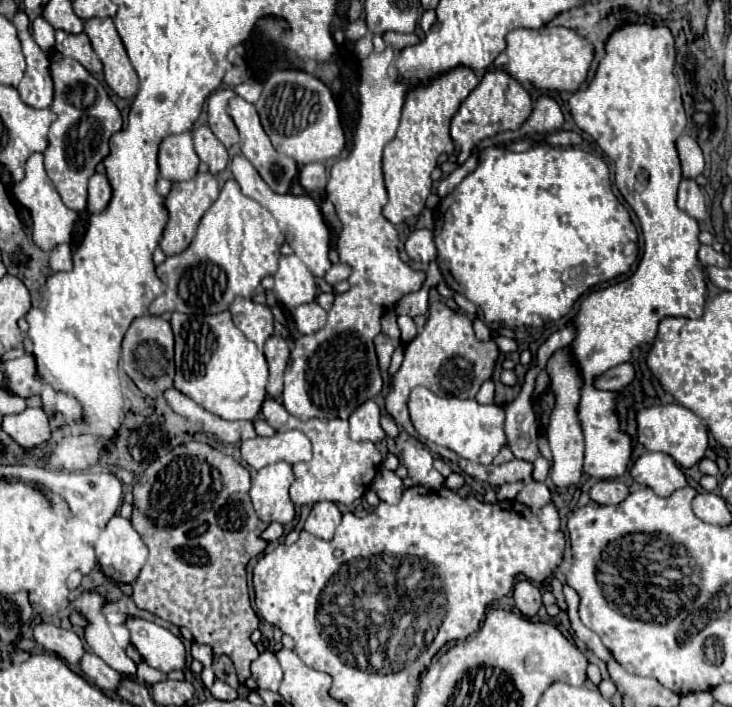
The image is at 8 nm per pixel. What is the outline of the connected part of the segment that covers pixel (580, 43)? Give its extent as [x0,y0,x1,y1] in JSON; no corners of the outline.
[505,27,593,91]

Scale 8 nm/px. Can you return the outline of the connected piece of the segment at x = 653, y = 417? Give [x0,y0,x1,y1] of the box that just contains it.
[637,403,707,469]

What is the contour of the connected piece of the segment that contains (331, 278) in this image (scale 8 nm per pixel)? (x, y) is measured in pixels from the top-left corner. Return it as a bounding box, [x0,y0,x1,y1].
[325,263,351,285]

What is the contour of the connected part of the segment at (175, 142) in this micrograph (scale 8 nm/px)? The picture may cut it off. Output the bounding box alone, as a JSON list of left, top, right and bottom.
[159,133,199,181]

